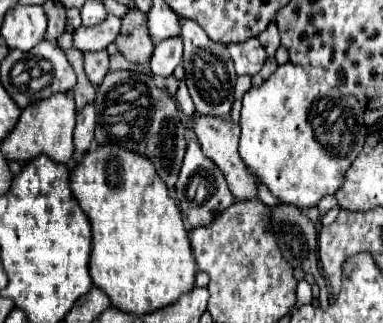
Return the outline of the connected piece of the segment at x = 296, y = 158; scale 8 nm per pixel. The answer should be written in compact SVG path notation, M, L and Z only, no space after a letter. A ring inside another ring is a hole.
M292 63L278 65L270 79L266 79L260 87L252 87L250 91L246 91L242 99L240 157L246 167L282 203L294 205L298 209L314 207L324 195L336 193L336 189L344 181L346 169L362 151L362 145L366 141L364 111L366 109L354 97L342 95L338 89L334 91L310 81L310 77Z

